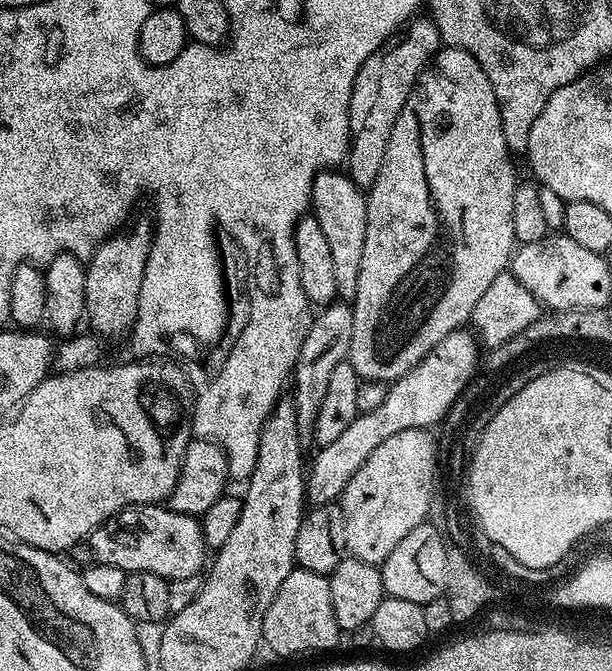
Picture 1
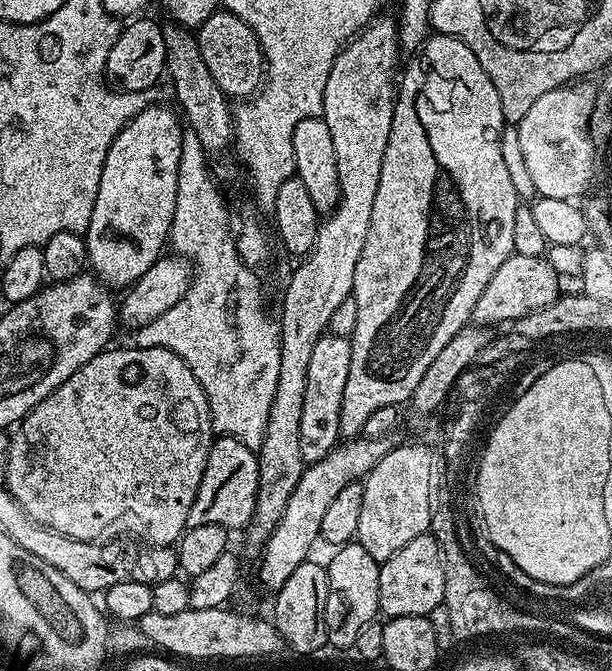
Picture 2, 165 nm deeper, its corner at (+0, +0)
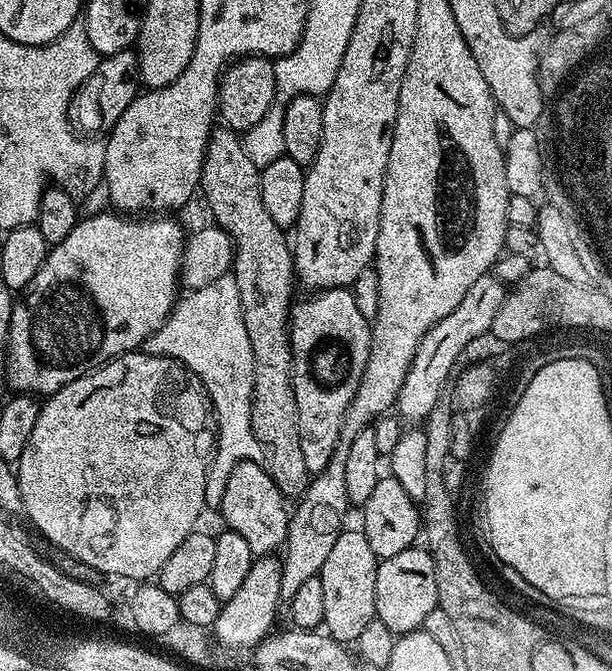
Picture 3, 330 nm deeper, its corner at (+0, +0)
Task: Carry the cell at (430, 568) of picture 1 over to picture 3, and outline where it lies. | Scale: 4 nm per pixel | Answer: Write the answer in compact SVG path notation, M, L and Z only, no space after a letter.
M413 546L402 550L402 554L394 554L394 558L380 560L376 566L376 619L386 622L390 630L397 634L415 632L421 627L430 614L430 610L438 607L438 582L434 574L434 562L427 547Z

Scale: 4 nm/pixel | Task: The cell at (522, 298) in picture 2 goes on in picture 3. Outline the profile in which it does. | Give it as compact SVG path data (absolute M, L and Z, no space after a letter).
M495 274L478 278L478 282L466 290L462 302L458 302L458 306L454 306L454 310L450 310L450 314L446 314L446 318L442 318L442 322L435 324L422 338L394 405L395 411L405 421L427 421L430 410L434 410L434 406L445 395L457 371L458 354L462 354L470 338L478 338L478 334L492 331L494 314L498 314L498 306L502 306L505 295L506 285Z

